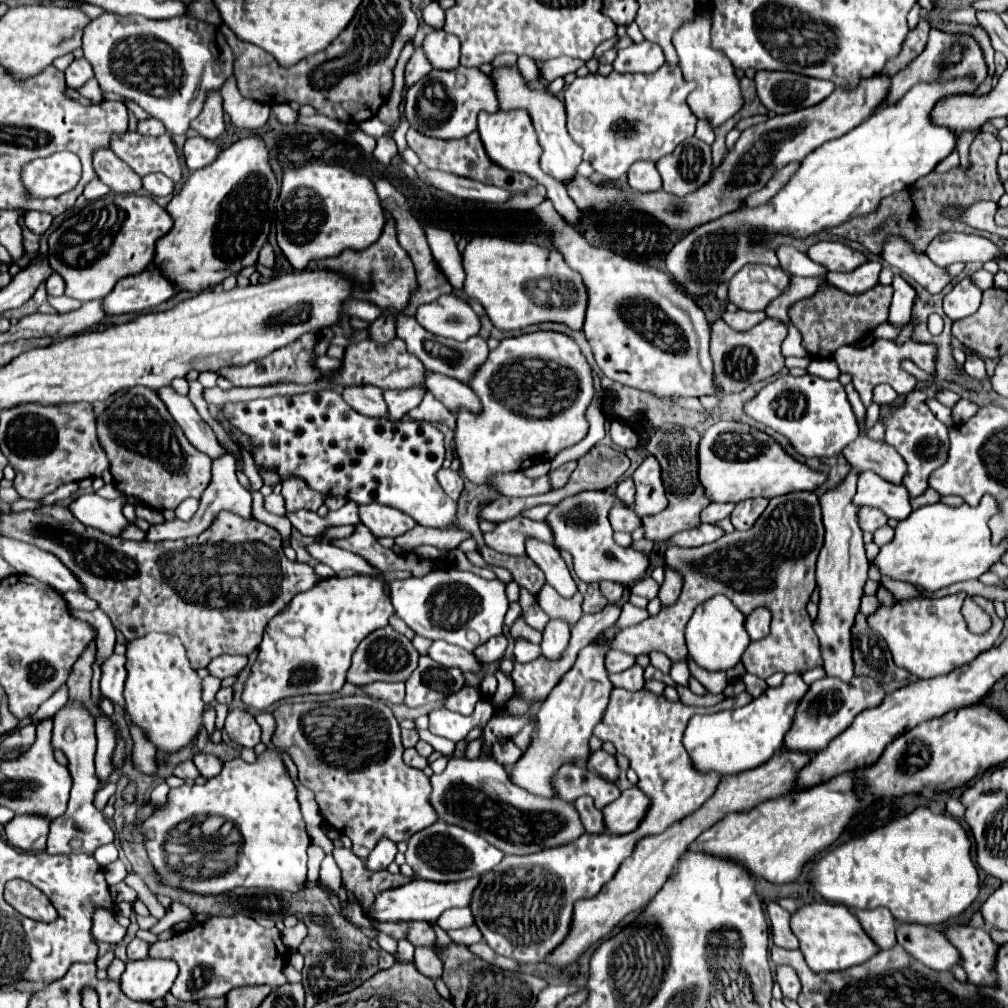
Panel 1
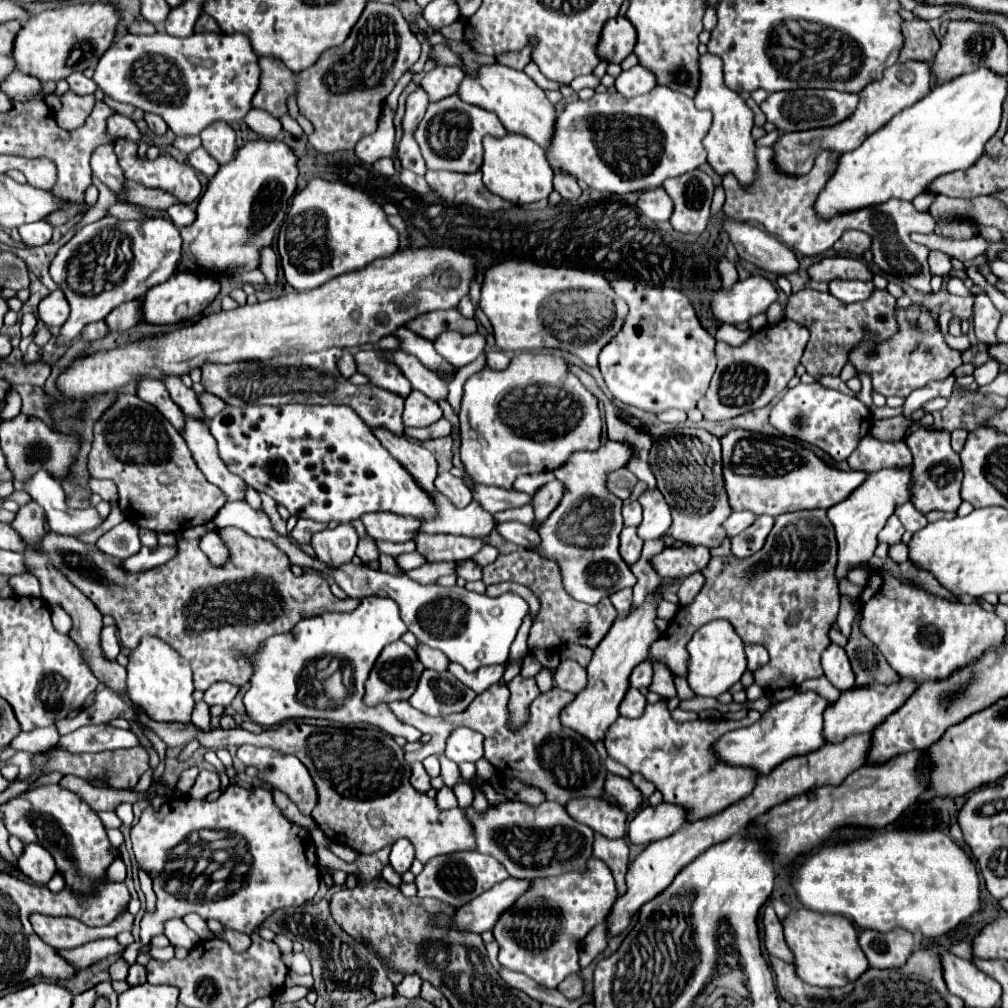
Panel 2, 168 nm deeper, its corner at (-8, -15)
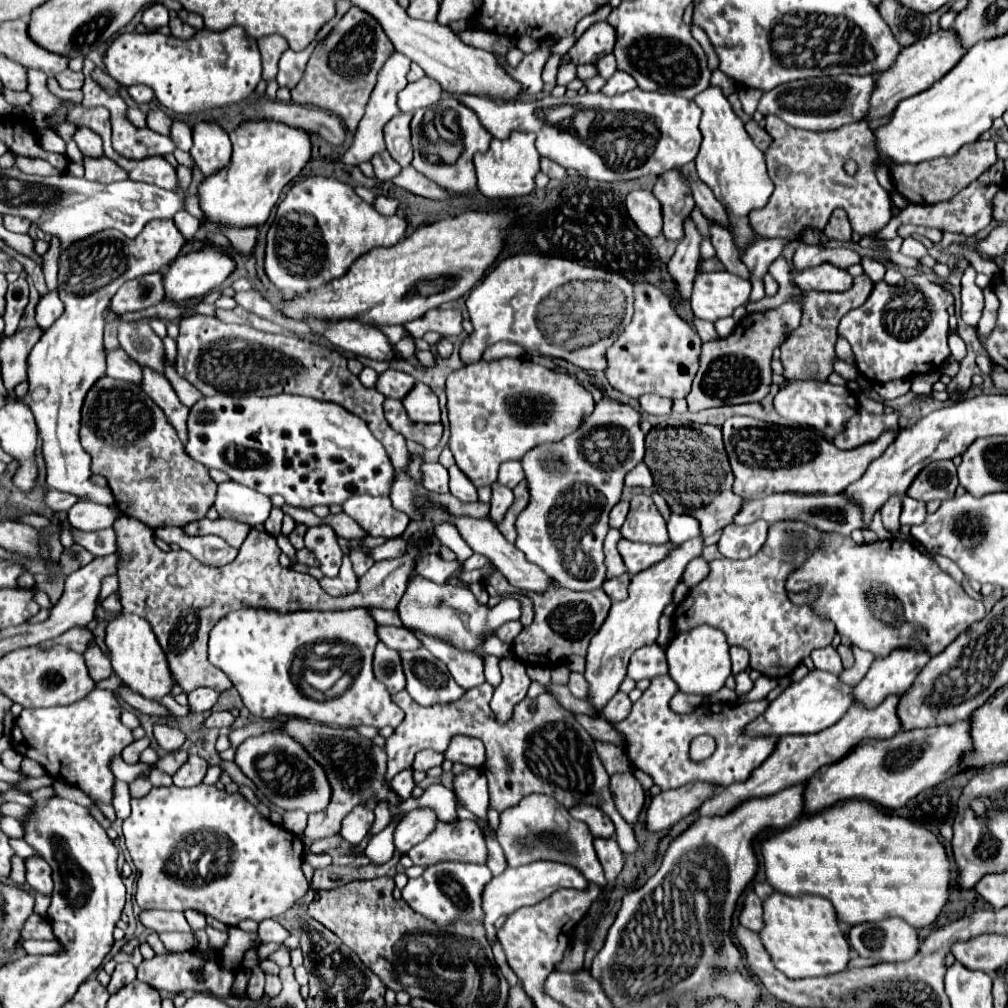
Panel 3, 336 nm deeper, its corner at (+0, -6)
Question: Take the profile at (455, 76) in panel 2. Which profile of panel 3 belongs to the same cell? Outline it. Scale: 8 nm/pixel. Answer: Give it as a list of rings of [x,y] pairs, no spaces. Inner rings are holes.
[[[425,76],[413,84],[407,84],[407,88],[399,92],[397,106],[401,112],[415,112],[419,108],[427,108],[439,102],[441,94],[443,94],[441,86],[433,78]]]

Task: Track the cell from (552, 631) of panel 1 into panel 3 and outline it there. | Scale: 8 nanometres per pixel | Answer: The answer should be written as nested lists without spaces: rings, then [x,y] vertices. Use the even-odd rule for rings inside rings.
[[[571,672],[567,686],[569,686],[569,690],[573,692],[573,696],[579,698],[579,700],[585,700],[585,698],[589,696],[589,684],[587,684],[587,680],[583,678],[583,674]]]

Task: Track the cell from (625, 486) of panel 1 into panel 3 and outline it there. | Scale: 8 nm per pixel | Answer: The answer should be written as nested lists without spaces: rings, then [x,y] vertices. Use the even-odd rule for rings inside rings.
[[[621,500],[609,514],[609,526],[611,528],[621,528],[623,522],[625,522],[625,516],[629,512],[629,502],[627,500]]]

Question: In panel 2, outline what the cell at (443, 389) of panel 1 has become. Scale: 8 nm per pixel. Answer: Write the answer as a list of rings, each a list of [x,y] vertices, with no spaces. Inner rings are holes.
[[[389,351],[387,357],[395,365],[399,365],[399,369],[403,371],[403,375],[411,381],[413,389],[425,393],[433,401],[447,399],[447,383],[443,379],[439,379],[433,371],[427,371],[427,367],[423,367],[415,357],[403,355],[401,351],[395,351],[395,353]]]

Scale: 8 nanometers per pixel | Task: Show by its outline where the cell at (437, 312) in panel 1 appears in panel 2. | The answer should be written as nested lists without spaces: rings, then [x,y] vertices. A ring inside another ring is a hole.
[[[443,331],[433,343],[435,351],[455,367],[463,367],[475,361],[485,351],[485,337],[479,331],[469,335],[459,331]]]

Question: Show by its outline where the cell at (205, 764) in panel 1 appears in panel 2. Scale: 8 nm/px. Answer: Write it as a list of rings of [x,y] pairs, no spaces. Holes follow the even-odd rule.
[[[201,771],[193,789],[189,791],[189,797],[195,797],[195,799],[203,799],[207,797],[207,793],[211,791],[217,791],[221,787],[219,783],[219,775],[215,771]]]

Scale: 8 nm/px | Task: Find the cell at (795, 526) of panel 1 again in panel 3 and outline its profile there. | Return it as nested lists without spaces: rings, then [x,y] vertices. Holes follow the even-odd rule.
[[[779,522],[779,526],[769,528],[769,538],[767,538],[765,546],[753,558],[749,558],[749,560],[727,560],[727,558],[713,560],[709,564],[711,566],[709,576],[701,584],[691,588],[687,598],[677,606],[675,632],[681,634],[681,632],[693,630],[701,624],[709,624],[709,626],[721,630],[727,636],[727,642],[731,646],[743,646],[749,652],[749,656],[751,656],[749,666],[753,670],[757,670],[765,676],[771,676],[771,678],[789,676],[793,672],[793,668],[805,656],[811,654],[811,650],[829,646],[835,636],[835,626],[831,626],[831,622],[819,622],[819,618],[815,618],[815,614],[811,614],[811,610],[793,606],[789,602],[787,590],[785,590],[787,572],[793,570],[795,566],[799,566],[797,562],[803,562],[803,558],[807,558],[807,554],[811,554],[811,550],[815,550],[819,538],[821,538],[821,532],[811,530],[811,526],[803,526],[803,522]]]

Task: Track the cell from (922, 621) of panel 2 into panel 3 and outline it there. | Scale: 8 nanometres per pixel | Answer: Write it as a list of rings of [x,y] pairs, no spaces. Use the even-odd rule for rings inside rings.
[[[825,532],[823,538],[821,538],[821,542],[819,542],[819,546],[817,546],[817,550],[815,550],[799,568],[795,568],[795,570],[787,576],[787,584],[785,584],[785,586],[787,586],[787,592],[797,592],[797,594],[799,594],[799,592],[809,592],[813,586],[817,586],[817,588],[819,588],[819,596],[811,602],[813,612],[815,612],[819,618],[833,622],[835,628],[837,628],[837,634],[847,636],[857,648],[869,650],[869,652],[873,652],[877,658],[885,658],[893,648],[899,648],[899,646],[915,646],[915,650],[927,650],[927,652],[931,652],[931,654],[935,656],[935,654],[943,652],[943,650],[953,642],[953,638],[957,638],[963,630],[967,630],[967,626],[971,626],[973,622],[985,618],[985,608],[983,608],[981,600],[975,600],[975,598],[967,596],[965,590],[961,588],[961,584],[957,584],[957,582],[955,582],[949,574],[945,574],[931,558],[927,558],[925,554],[921,554],[921,552],[919,552],[917,548],[913,548],[907,540],[895,540],[895,538],[877,540],[877,542],[871,542],[871,544],[855,544],[855,542],[851,540],[851,536],[843,536],[843,534],[835,534],[835,532],[829,532],[829,534],[827,534],[827,532]]]

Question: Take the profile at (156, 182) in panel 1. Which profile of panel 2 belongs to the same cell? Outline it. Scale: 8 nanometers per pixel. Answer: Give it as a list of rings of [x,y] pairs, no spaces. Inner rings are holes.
[[[183,203],[171,205],[171,207],[167,209],[167,215],[169,215],[169,219],[171,219],[177,227],[183,227],[183,225],[187,225],[187,223],[193,223],[193,219],[195,219],[195,211],[193,211],[191,207],[183,205]]]

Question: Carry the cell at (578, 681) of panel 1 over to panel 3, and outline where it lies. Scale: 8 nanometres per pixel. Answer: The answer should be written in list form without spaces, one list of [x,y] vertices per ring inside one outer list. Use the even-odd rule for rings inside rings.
[[[699,534],[699,536],[679,544],[677,548],[673,548],[667,554],[667,558],[663,558],[661,562],[635,574],[629,584],[629,596],[621,602],[613,602],[607,622],[601,626],[599,634],[595,634],[595,638],[591,638],[589,652],[587,652],[585,680],[589,682],[589,690],[591,690],[589,702],[597,708],[597,712],[609,702],[611,696],[615,696],[621,682],[625,680],[631,654],[637,648],[647,646],[657,640],[659,618],[661,618],[665,606],[669,606],[673,602],[673,590],[681,582],[681,576],[683,576],[687,564],[703,554],[703,540],[705,538]]]

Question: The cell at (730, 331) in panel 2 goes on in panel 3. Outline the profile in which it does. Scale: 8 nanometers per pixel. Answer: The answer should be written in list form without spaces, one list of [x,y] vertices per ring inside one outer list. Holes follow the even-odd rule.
[[[693,318],[693,328],[697,330],[697,334],[701,336],[701,340],[703,340],[703,342],[709,342],[709,340],[717,340],[717,338],[719,338],[719,336],[717,336],[717,332],[715,332],[715,328],[713,328],[713,324],[711,324],[711,322],[707,322],[707,320]]]

